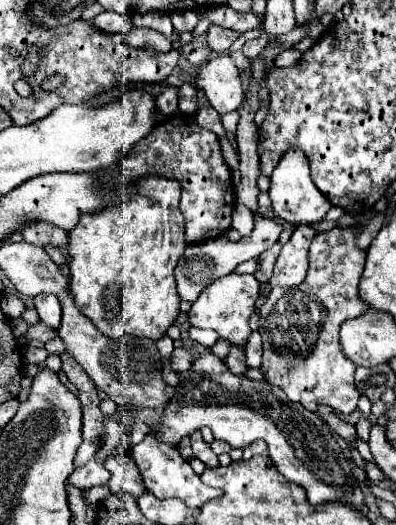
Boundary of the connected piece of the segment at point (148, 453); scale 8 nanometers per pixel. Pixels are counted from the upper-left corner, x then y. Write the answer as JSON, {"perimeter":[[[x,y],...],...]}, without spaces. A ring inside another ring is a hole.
{"perimeter":[[[146,435],[144,441],[140,441],[134,449],[132,449],[132,461],[136,463],[136,467],[142,473],[142,479],[146,483],[146,489],[150,493],[154,493],[160,499],[168,499],[168,497],[178,497],[182,499],[190,509],[200,509],[206,501],[216,499],[222,495],[222,489],[214,489],[208,487],[200,481],[200,477],[194,473],[194,469],[190,467],[188,461],[184,461],[178,453],[176,447],[172,445],[164,445],[162,441],[156,441],[156,437]]]}

